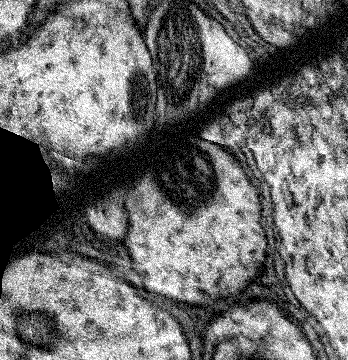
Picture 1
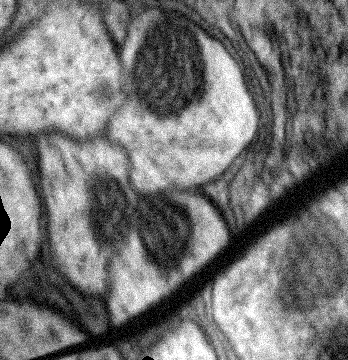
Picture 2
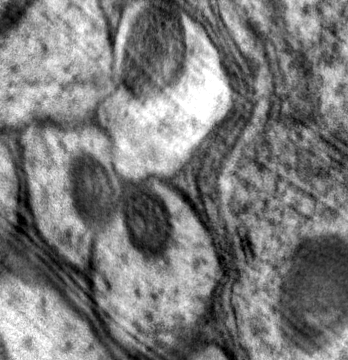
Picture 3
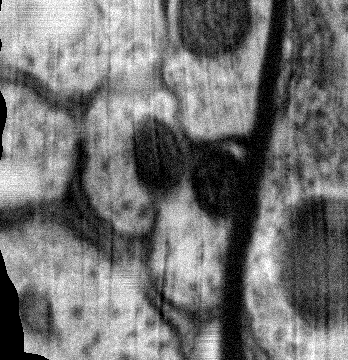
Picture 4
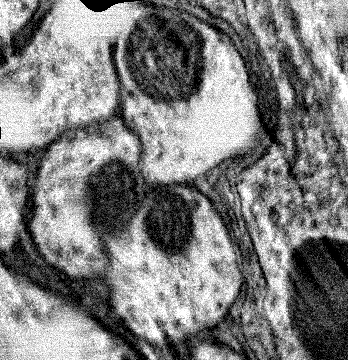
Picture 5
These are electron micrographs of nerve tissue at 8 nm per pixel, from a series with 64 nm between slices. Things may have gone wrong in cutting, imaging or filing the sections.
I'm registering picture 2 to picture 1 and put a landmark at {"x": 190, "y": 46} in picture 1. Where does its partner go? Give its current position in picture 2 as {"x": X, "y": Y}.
{"x": 186, "y": 66}

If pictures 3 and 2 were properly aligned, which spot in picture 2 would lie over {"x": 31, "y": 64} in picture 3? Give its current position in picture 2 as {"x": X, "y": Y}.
{"x": 29, "y": 78}

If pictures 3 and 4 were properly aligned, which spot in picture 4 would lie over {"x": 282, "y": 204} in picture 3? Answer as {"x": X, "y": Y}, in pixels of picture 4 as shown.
{"x": 287, "y": 164}

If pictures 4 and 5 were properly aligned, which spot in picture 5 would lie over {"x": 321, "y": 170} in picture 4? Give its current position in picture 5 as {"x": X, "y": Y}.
{"x": 322, "y": 214}

